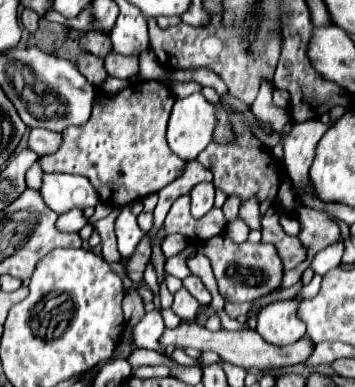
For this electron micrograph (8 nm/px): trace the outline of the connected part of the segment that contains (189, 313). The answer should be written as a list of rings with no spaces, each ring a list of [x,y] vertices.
[[[182,287],[174,294],[171,309],[182,322],[194,322],[200,316],[202,306],[186,288]]]

